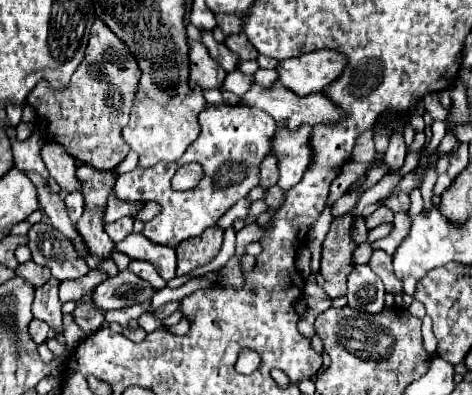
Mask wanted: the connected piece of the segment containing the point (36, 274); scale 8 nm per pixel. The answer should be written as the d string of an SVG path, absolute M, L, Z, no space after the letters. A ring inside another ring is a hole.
M36 262L20 264L20 266L16 268L16 272L18 272L22 278L30 280L34 286L44 286L44 284L52 278L48 266L40 266L40 264L36 264Z

